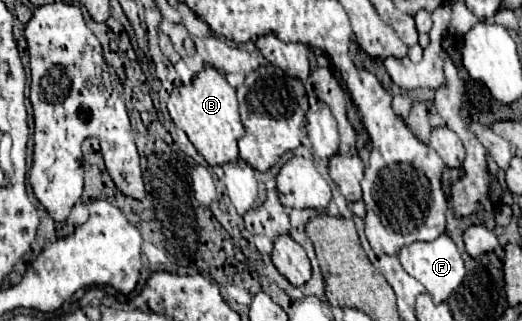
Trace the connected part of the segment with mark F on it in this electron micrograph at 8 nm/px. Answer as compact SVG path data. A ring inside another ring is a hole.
M442 234L434 242L414 242L410 246L404 246L400 250L398 258L400 258L402 268L428 290L428 294L432 296L432 300L436 304L448 300L448 296L462 284L464 274L466 274L466 268L464 260L460 256L460 250L456 248L454 240L448 234Z

